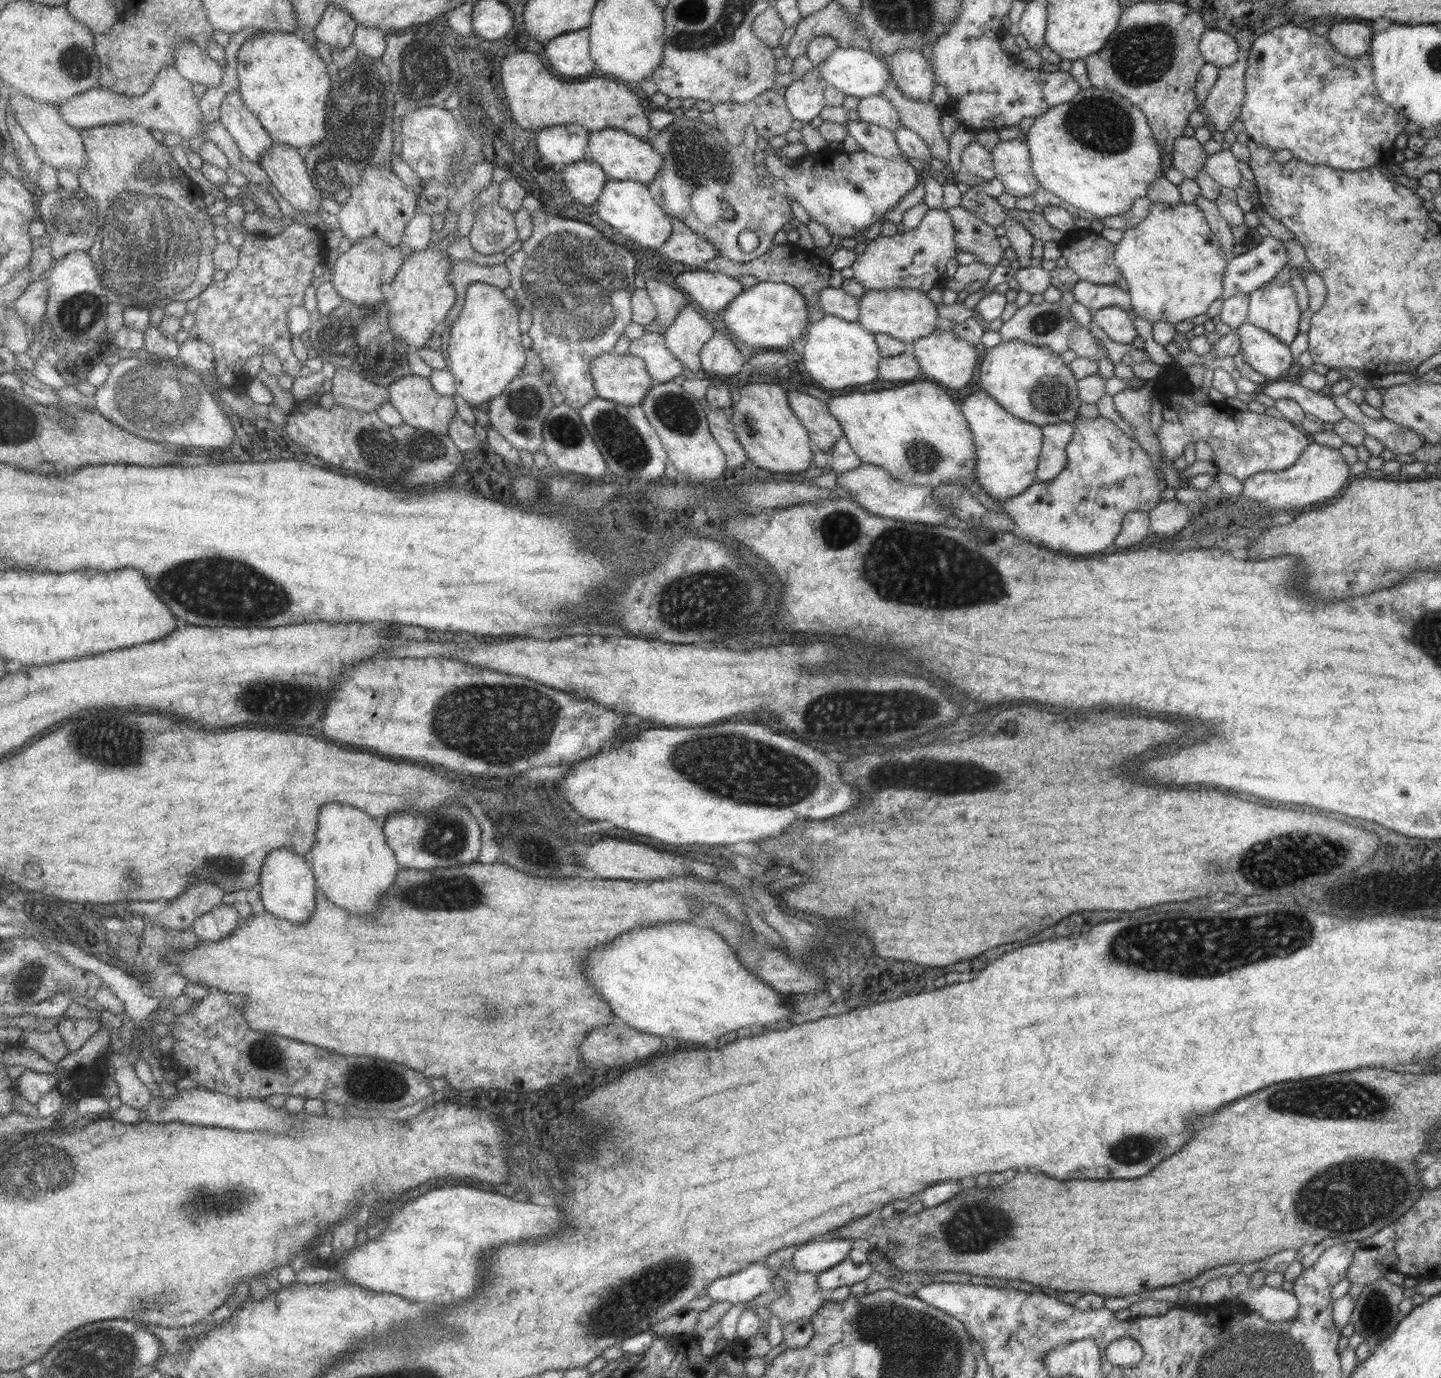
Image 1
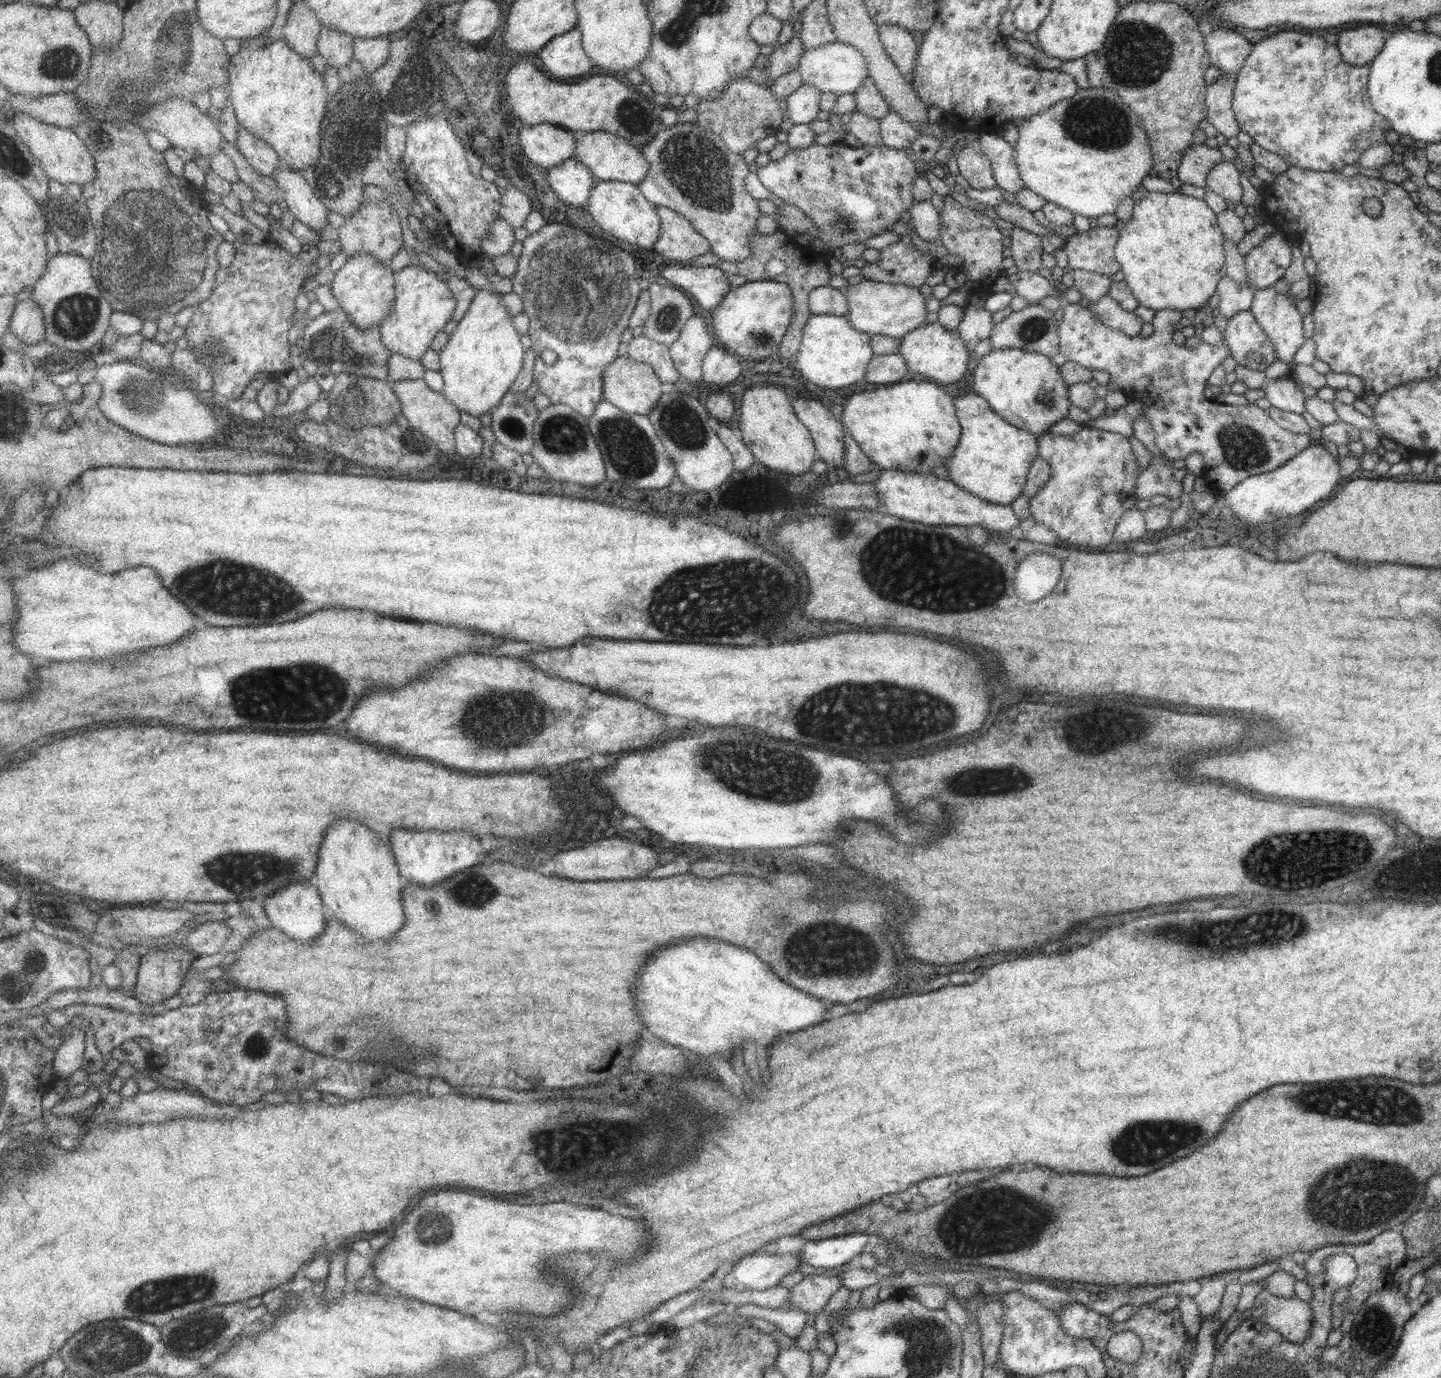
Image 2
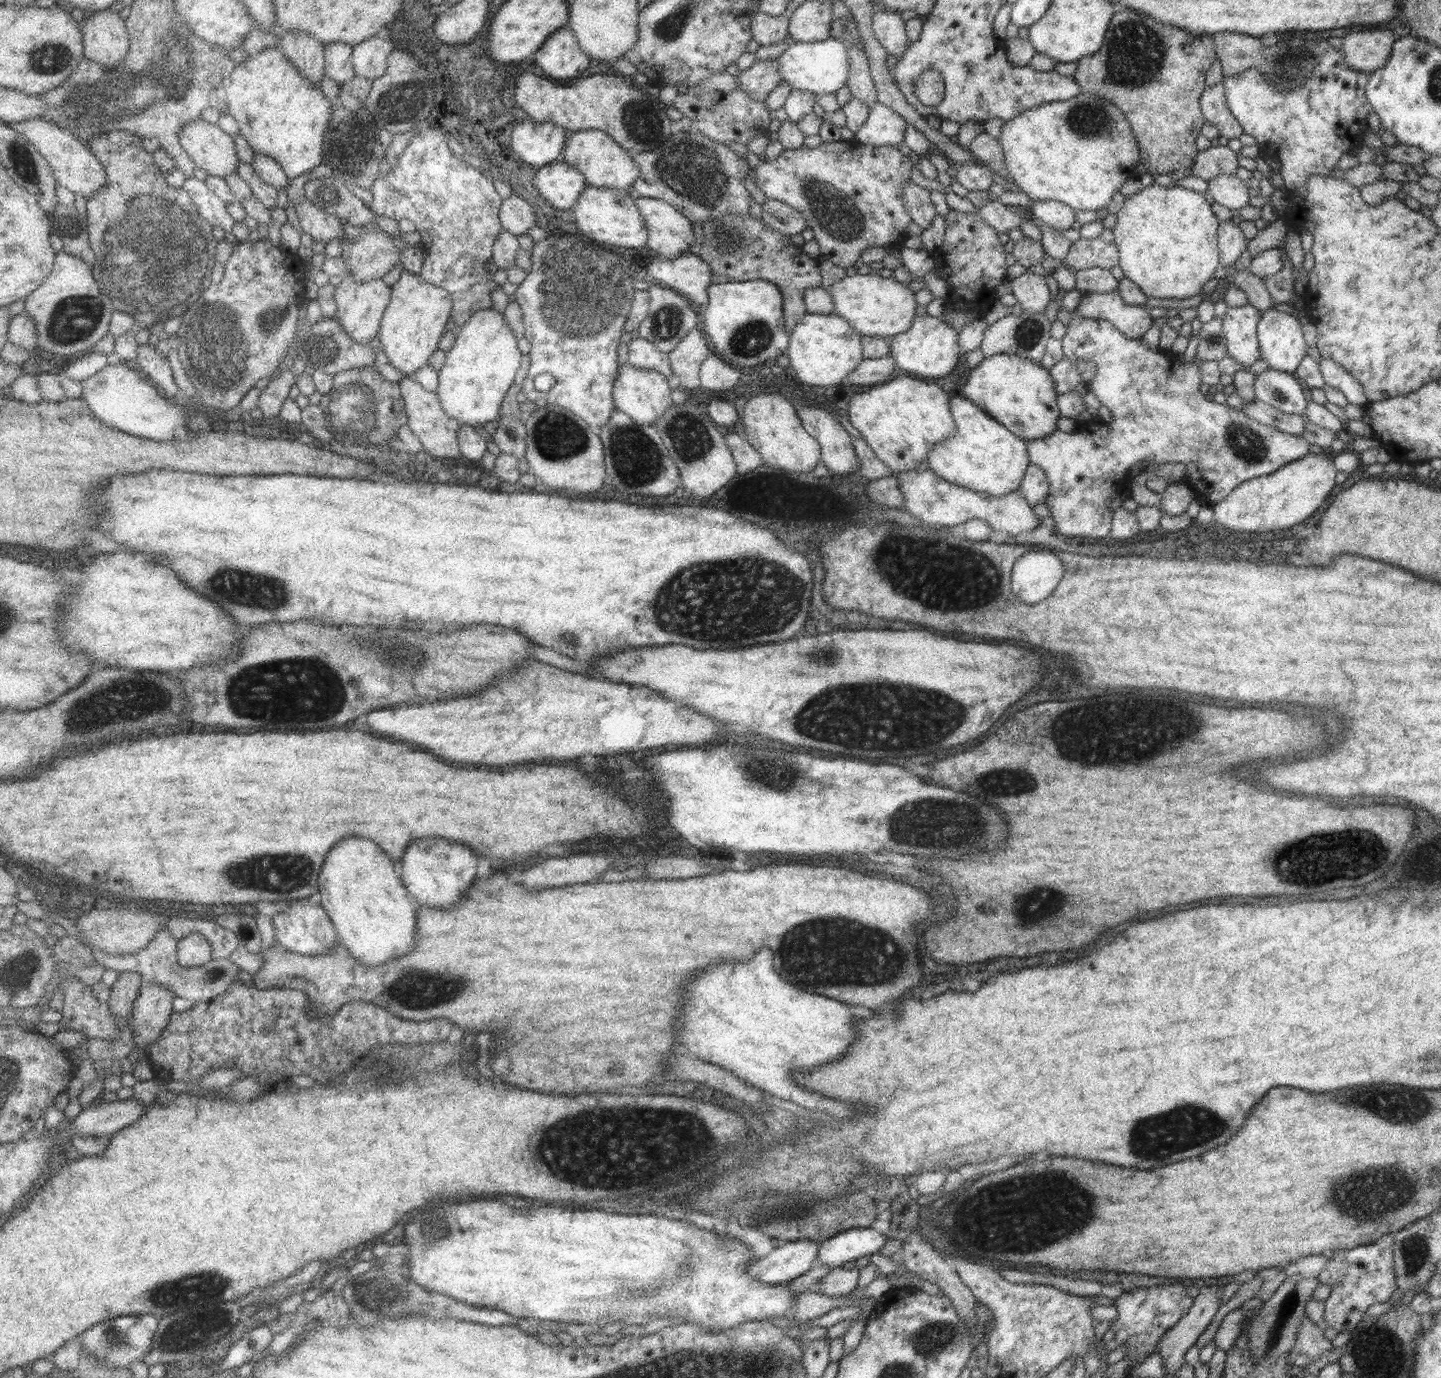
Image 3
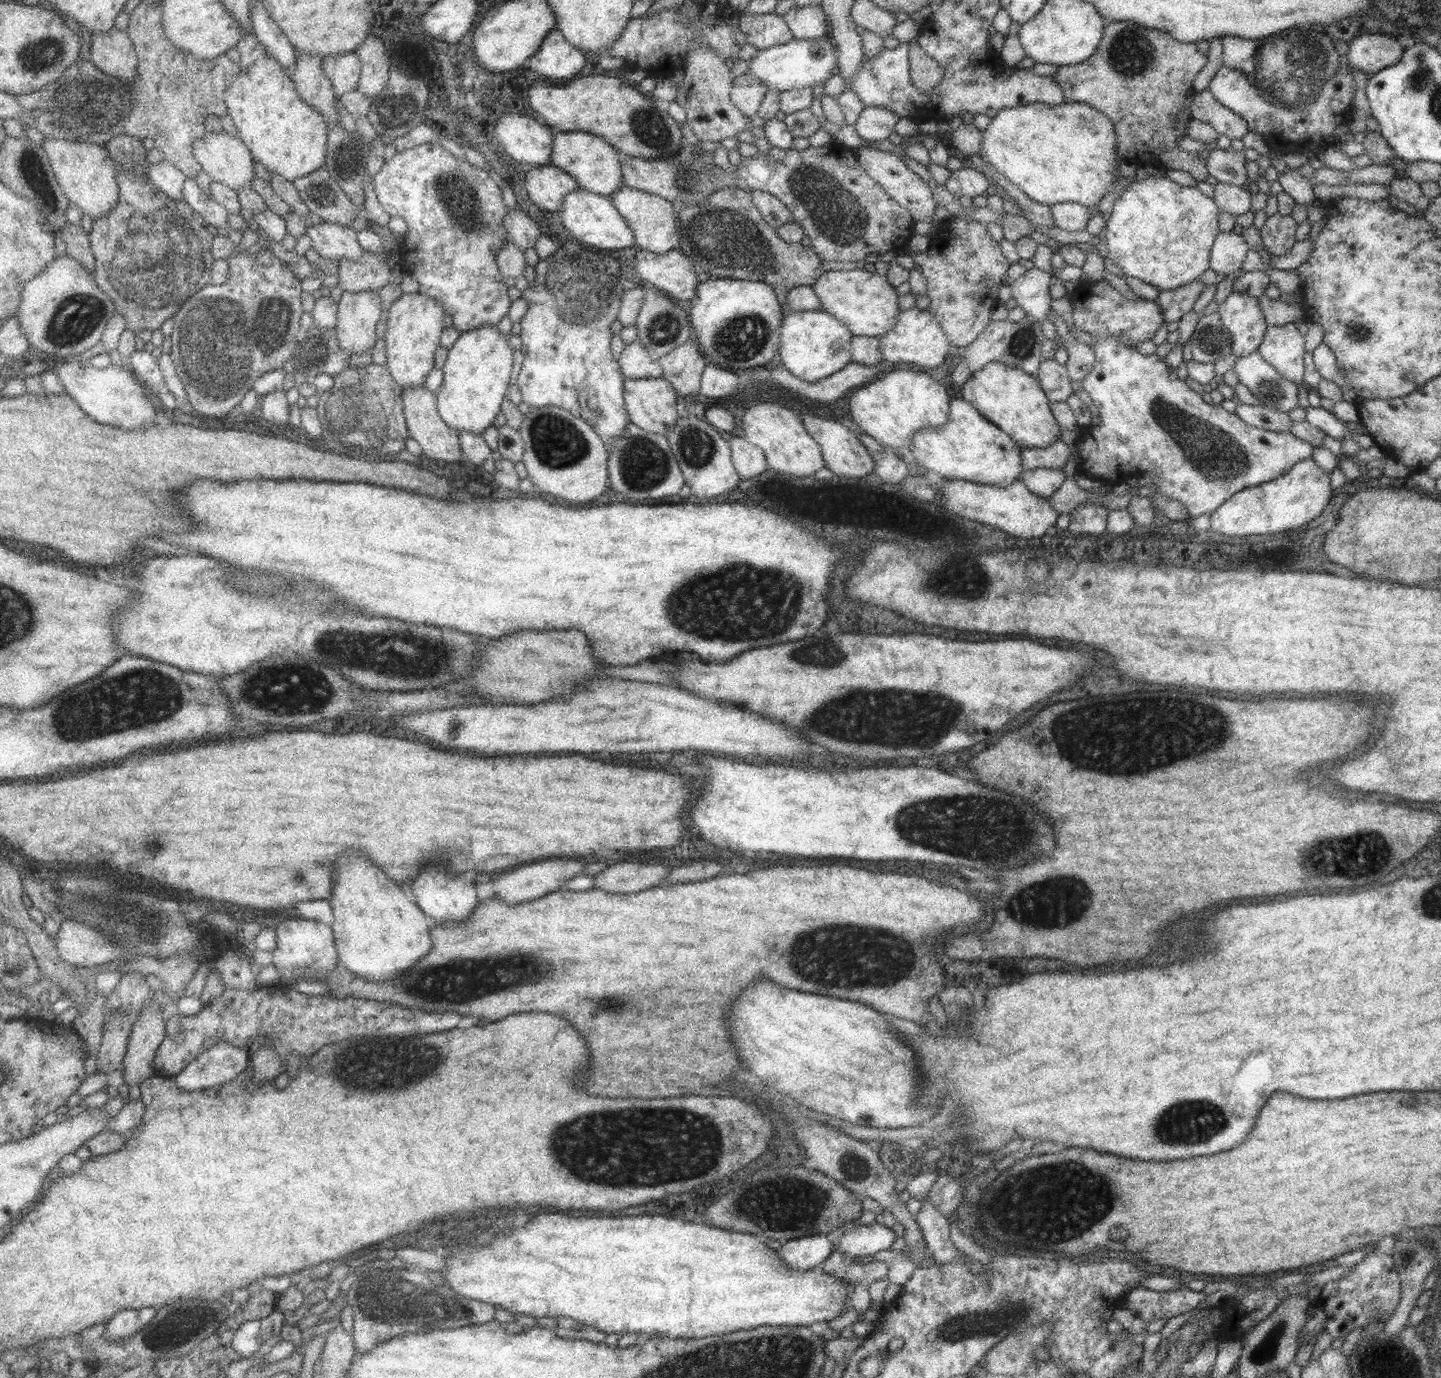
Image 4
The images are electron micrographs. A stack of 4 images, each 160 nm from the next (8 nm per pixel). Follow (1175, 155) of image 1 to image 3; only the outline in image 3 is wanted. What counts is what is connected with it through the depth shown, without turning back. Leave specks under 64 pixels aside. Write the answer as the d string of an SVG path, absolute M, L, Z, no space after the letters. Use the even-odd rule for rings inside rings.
M1213 143L1207 150L1198 152L1190 166L1190 175L1208 181L1218 174L1235 174L1238 167L1235 155L1227 146Z

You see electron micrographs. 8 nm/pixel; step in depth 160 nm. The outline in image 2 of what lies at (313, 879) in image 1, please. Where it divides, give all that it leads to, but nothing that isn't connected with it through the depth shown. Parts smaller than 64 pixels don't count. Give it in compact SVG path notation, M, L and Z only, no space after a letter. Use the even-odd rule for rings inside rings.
M311 882L289 883L284 889L267 896L263 900L263 909L274 928L280 928L293 940L310 943L324 932L329 920L329 912L325 906L320 890Z

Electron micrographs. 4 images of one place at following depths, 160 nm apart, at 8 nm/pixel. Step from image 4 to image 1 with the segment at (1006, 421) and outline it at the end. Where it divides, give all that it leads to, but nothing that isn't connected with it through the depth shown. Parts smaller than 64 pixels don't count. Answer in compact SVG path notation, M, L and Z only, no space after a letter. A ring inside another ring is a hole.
M1000 341L986 349L979 364L979 388L985 391L1003 410L1022 421L1037 426L1072 422L1078 415L1077 379L1057 353L1046 346L1023 341Z

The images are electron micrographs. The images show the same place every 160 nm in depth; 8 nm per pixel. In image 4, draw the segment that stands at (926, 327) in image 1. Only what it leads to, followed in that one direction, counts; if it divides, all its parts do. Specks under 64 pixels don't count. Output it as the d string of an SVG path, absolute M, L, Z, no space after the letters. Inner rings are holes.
M856 267L849 271L830 270L818 276L810 288L820 300L821 310L827 314L831 314L833 318L842 322L852 336L879 337L881 334L885 334L885 332L891 330L897 322L897 315L900 313L899 304L897 303L897 294L895 294L894 286L889 284L889 281L886 279L886 275L867 272L864 269Z

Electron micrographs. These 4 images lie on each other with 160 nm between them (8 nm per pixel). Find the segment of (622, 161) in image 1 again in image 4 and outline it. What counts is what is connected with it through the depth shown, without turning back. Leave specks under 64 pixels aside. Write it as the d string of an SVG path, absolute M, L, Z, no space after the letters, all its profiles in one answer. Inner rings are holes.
M555 130L555 145L553 145L553 156L551 164L564 170L576 179L579 188L589 192L610 196L615 193L622 184L621 158L622 156L612 146L595 134L581 131L559 131Z

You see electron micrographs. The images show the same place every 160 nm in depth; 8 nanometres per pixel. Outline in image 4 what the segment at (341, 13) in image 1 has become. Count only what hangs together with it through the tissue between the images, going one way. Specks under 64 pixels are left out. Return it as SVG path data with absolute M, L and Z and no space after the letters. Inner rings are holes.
M347 53L340 57L325 57L324 70L332 80L336 94L342 97L346 92L356 91L362 76L360 56Z

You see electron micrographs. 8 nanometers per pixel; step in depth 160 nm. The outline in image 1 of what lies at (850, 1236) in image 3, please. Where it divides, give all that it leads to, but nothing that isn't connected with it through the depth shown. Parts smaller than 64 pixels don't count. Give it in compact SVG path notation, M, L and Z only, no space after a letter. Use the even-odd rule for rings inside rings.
M809 1239L801 1245L794 1246L790 1259L797 1272L818 1273L839 1264L848 1257L849 1250L851 1250L851 1241L846 1239L821 1242Z

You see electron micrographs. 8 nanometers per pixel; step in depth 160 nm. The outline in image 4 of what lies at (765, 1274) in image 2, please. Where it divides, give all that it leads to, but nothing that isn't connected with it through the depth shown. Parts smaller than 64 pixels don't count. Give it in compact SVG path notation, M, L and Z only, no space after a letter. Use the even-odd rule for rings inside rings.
M827 1235L803 1236L782 1242L776 1253L786 1268L805 1272L823 1262L833 1252Z

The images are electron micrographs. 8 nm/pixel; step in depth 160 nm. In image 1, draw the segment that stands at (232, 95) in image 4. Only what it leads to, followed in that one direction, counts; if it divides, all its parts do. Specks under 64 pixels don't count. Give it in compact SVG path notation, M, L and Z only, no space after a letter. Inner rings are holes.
M257 31L257 36L250 36L244 44L240 47L238 58L238 80L240 85L238 86L239 90L244 96L245 104L261 119L263 126L272 134L273 140L275 143L285 144L285 146L293 146L302 151L317 146L319 142L323 142L328 136L327 130L327 103L330 100L331 91L333 87L333 77L329 74L329 68L327 68L327 62L321 58L321 54L317 52L311 44L307 44L305 40L300 36L299 33L291 32L269 32L267 31Z

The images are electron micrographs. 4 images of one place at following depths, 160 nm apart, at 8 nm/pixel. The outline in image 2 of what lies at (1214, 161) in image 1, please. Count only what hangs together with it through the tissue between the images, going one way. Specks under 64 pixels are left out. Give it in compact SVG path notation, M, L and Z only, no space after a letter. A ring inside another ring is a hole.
M1219 161L1207 171L1206 185L1223 200L1230 200L1235 205L1240 202L1242 193L1239 175L1232 161Z

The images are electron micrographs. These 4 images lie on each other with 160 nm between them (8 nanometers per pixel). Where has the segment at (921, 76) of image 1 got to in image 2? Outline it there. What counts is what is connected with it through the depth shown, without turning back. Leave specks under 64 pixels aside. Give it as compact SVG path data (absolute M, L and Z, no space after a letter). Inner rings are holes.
M881 25L877 27L877 34L887 56L891 58L899 74L910 84L909 77L913 75L918 50L911 33L901 27Z

